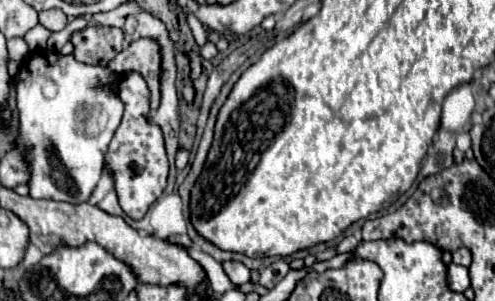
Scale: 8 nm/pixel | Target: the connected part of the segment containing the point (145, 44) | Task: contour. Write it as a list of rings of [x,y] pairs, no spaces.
[[[143,37],[137,39],[121,53],[117,53],[109,65],[107,65],[115,75],[123,75],[129,71],[139,71],[143,73],[149,89],[151,89],[151,111],[157,111],[159,101],[161,101],[161,89],[159,89],[159,77],[161,77],[161,47],[157,39]]]

